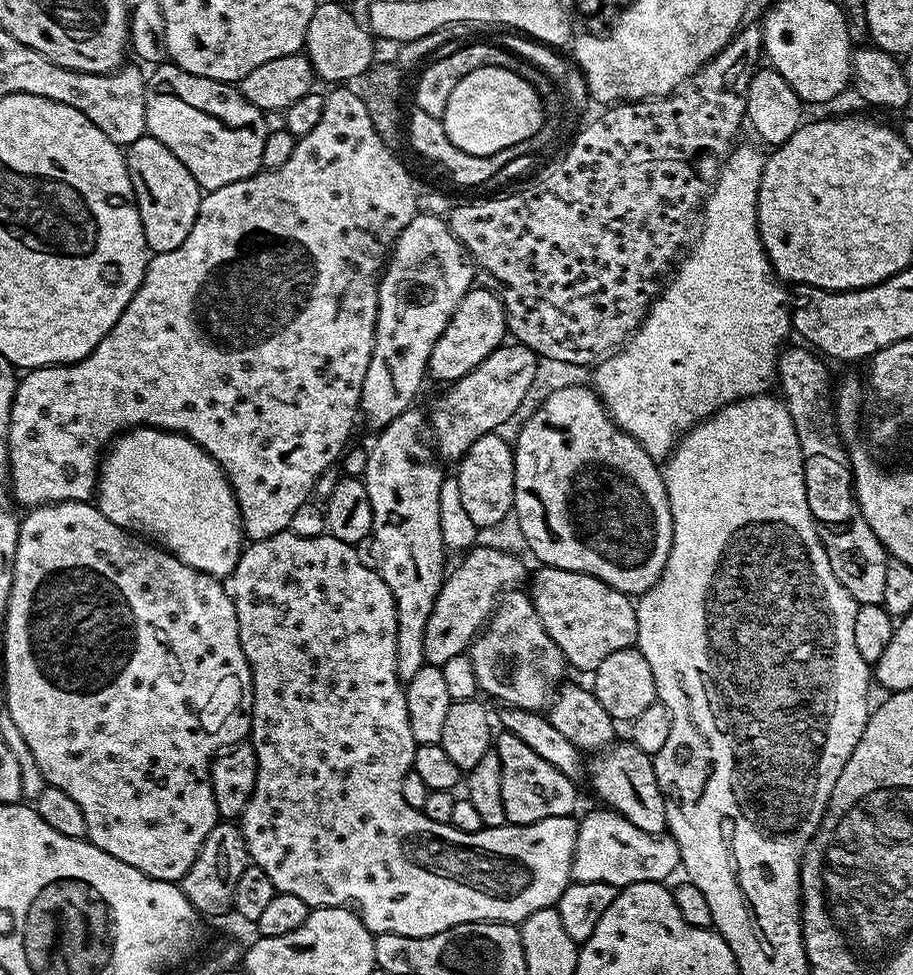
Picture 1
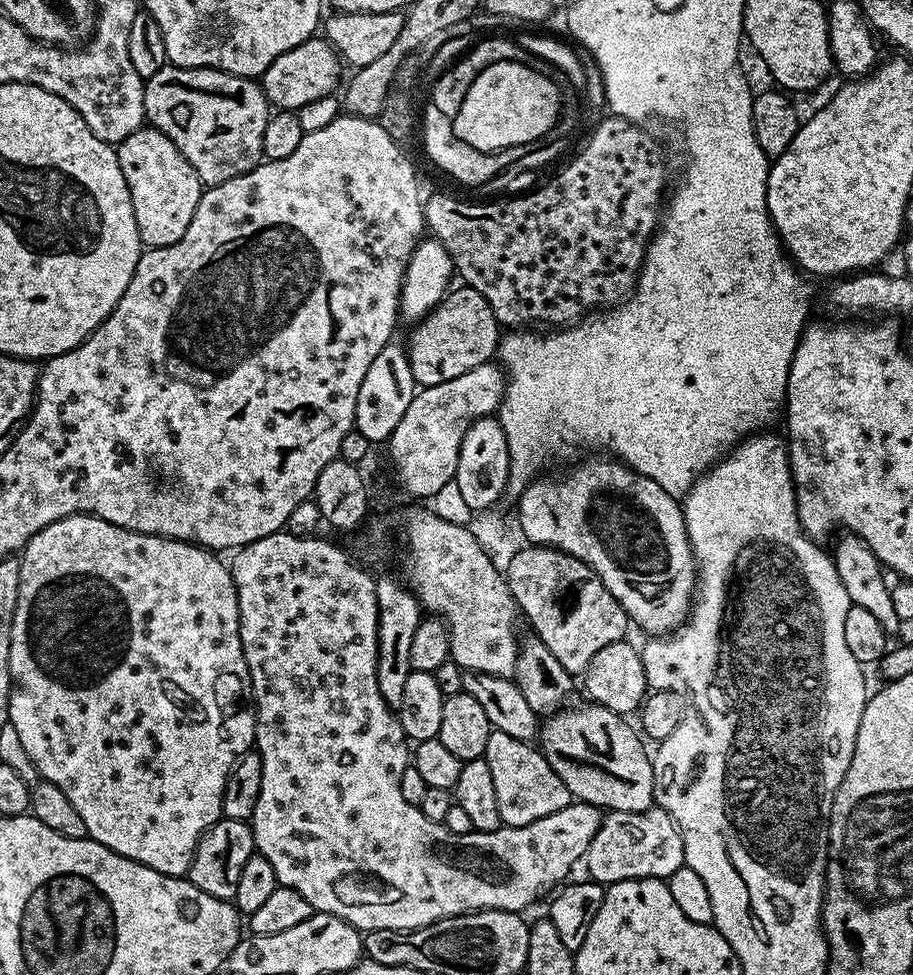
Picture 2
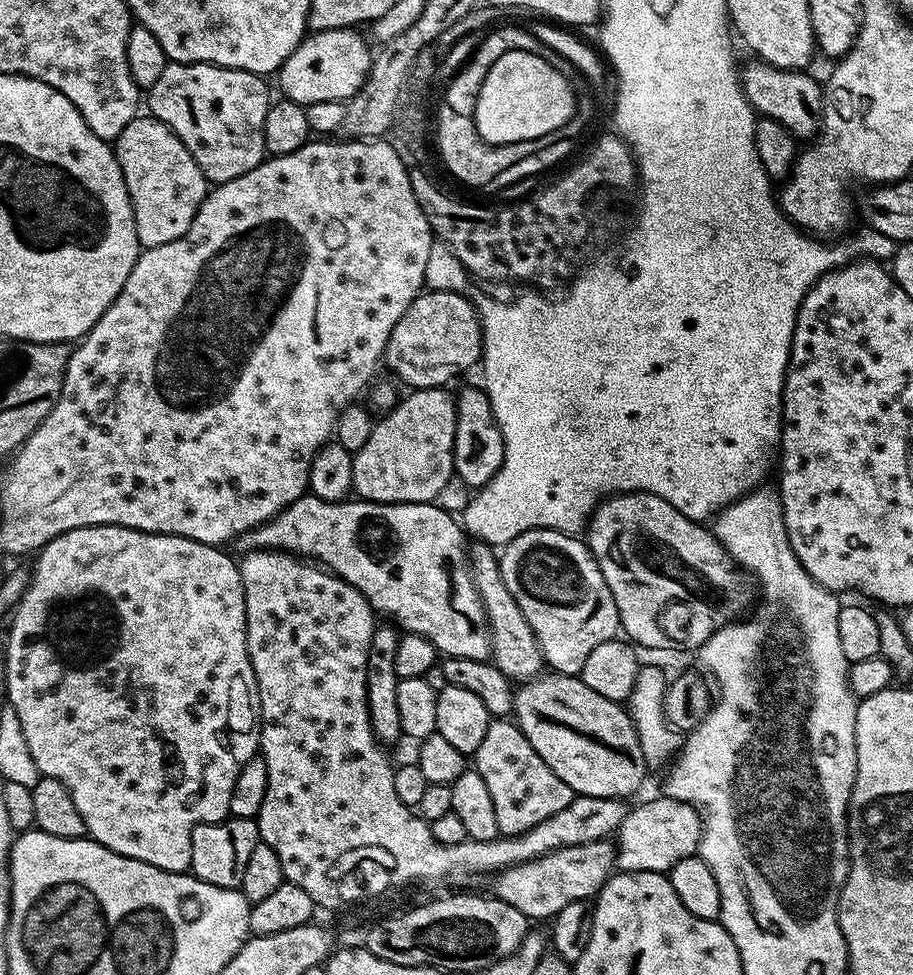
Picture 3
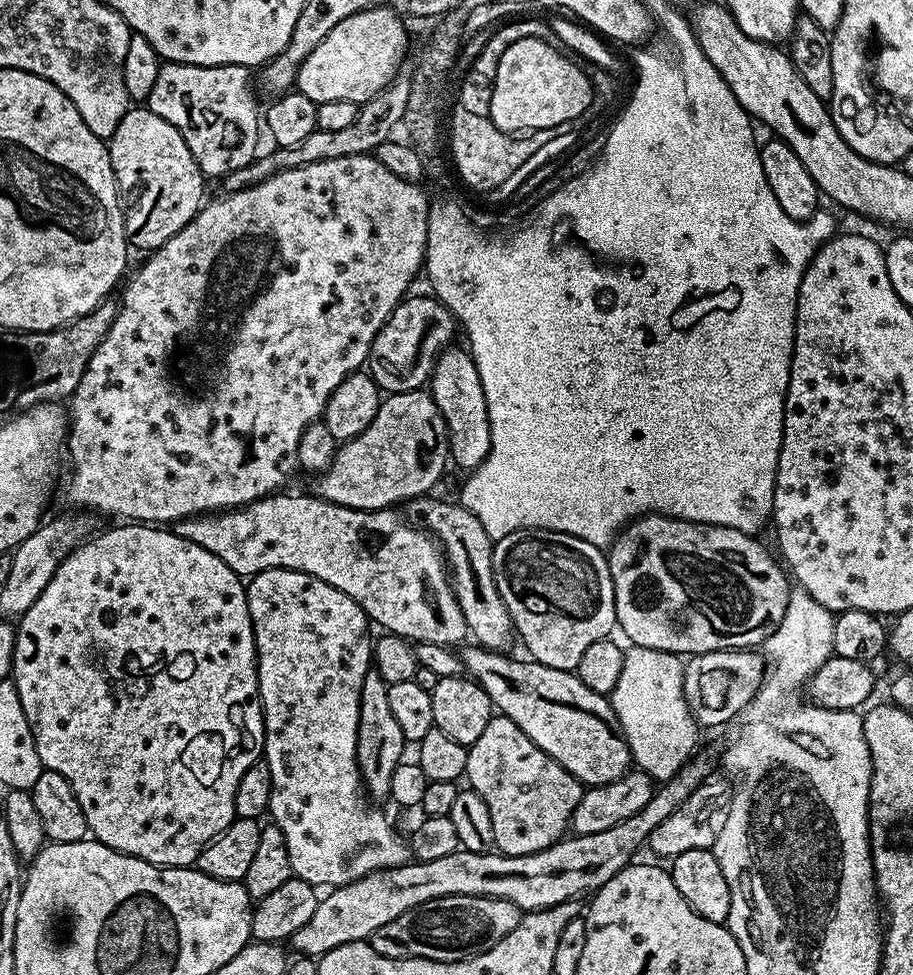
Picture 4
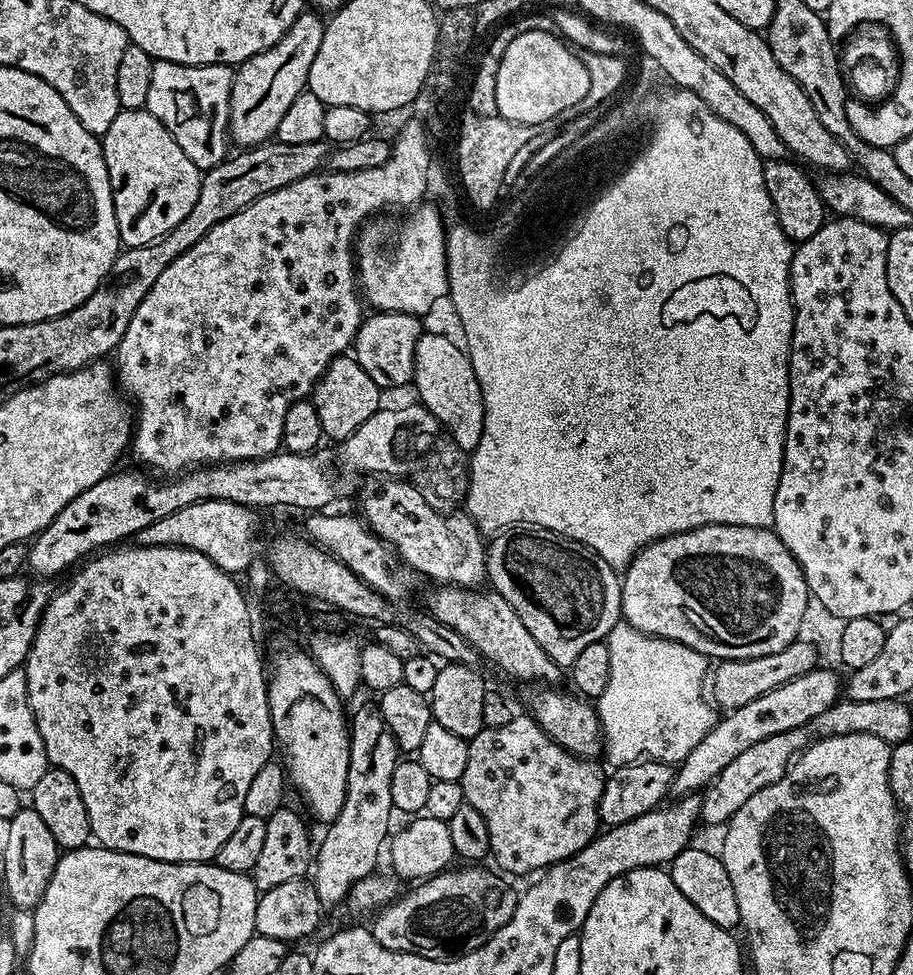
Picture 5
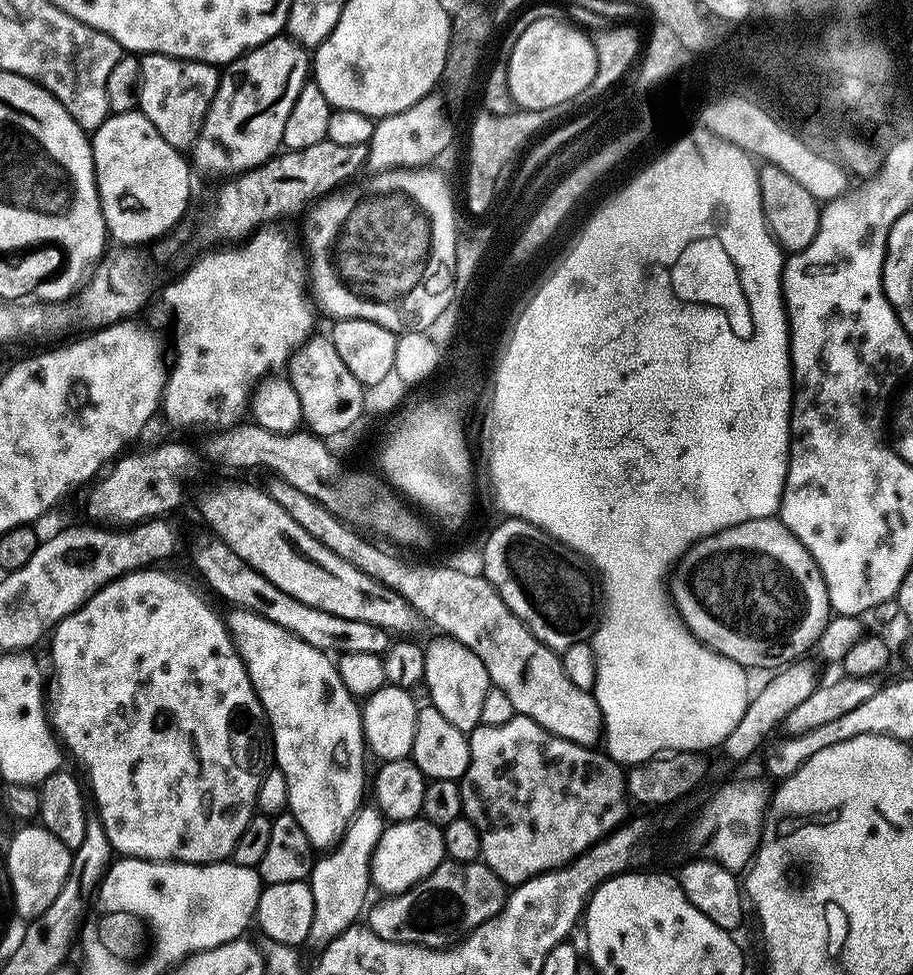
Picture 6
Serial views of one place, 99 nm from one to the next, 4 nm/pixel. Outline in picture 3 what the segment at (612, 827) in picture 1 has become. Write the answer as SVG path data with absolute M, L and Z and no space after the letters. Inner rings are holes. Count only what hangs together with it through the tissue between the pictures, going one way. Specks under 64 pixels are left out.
M663 794L657 800L633 807L614 836L616 868L622 872L671 873L682 858L697 855L700 847L702 817L692 804L672 800Z

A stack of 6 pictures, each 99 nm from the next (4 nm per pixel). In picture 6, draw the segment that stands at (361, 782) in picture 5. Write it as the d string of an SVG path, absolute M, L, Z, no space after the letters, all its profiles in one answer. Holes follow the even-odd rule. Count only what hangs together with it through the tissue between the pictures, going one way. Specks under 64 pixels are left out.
M360 807L348 828L340 837L338 843L331 850L325 851L324 856L312 865L310 883L314 894L314 922L310 922L310 934L307 943L317 944L317 949L324 949L338 934L353 927L356 920L361 919L365 911L364 899L370 889L372 874L372 855L378 846L378 838L382 838L386 821L379 807Z

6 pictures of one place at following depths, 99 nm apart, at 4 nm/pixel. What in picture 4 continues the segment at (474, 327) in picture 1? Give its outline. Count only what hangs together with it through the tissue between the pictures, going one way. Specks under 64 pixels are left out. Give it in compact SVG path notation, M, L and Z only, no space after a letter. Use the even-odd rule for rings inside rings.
M411 295L400 301L398 307L391 312L390 318L383 324L382 330L371 343L366 364L369 375L377 385L388 394L419 391L429 381L436 359L446 348L453 343L454 332L457 332L458 324L452 312L444 304L431 295Z

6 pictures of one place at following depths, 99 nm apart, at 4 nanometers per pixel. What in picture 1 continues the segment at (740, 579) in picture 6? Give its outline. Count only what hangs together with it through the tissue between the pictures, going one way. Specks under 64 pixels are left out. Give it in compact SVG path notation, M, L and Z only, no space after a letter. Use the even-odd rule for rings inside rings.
M568 384L565 388L556 388L536 408L536 413L520 428L520 433L514 439L512 449L514 466L514 490L513 509L525 534L527 551L540 559L541 565L562 570L574 570L582 574L590 574L598 578L609 588L625 594L643 594L655 586L658 578L664 572L664 567L670 554L672 545L672 515L670 514L670 502L664 485L664 474L661 465L653 460L646 450L630 434L623 432L613 422L604 407L604 401L596 395L591 387L583 388L580 384Z

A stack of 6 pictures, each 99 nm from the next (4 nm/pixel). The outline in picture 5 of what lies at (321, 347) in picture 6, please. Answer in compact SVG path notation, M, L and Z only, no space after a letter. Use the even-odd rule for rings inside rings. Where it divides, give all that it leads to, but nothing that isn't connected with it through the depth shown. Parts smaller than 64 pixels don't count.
M341 354L334 357L329 362L328 368L320 375L320 380L316 383L316 387L310 397L313 406L318 412L318 422L322 424L325 437L329 441L339 442L345 440L350 434L354 434L354 430L358 430L358 426L362 426L362 422L366 422L366 418L370 418L375 412L380 411L381 391L381 388L375 384L374 379L366 374L352 354Z

